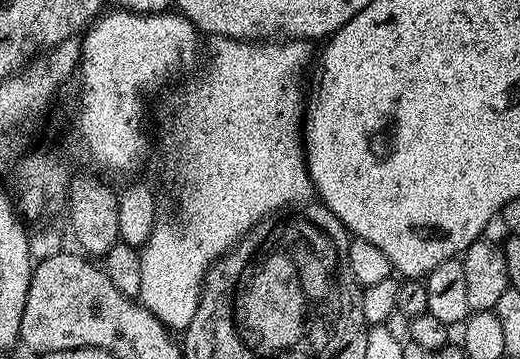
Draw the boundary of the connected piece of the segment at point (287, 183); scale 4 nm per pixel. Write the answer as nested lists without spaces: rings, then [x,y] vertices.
[[[218,36],[212,37],[210,39],[211,42],[206,43],[205,50],[211,53],[211,59],[207,62],[207,67],[203,70],[203,75],[200,76],[199,79],[196,80],[195,83],[192,84],[191,87],[188,88],[187,91],[184,92],[183,95],[179,98],[179,103],[176,104],[175,107],[171,110],[171,115],[168,116],[167,119],[163,122],[163,162],[167,165],[167,170],[171,174],[183,174],[183,178],[175,178],[171,182],[171,194],[175,197],[175,215],[172,218],[164,217],[162,220],[156,222],[155,227],[153,228],[153,232],[149,236],[149,240],[146,242],[143,247],[141,247],[141,286],[142,286],[142,295],[141,302],[142,305],[147,307],[149,312],[153,312],[156,316],[162,320],[168,328],[175,332],[183,332],[186,331],[188,324],[193,320],[193,316],[197,312],[197,304],[199,303],[199,295],[203,292],[203,279],[207,276],[207,271],[211,269],[211,265],[217,261],[217,259],[222,258],[224,254],[227,253],[228,250],[232,250],[234,246],[239,242],[240,238],[245,237],[249,231],[252,230],[254,226],[261,221],[261,219],[266,218],[269,214],[274,214],[284,208],[290,207],[292,204],[302,204],[308,199],[312,197],[313,187],[311,185],[311,174],[307,171],[307,155],[305,153],[305,138],[304,138],[304,130],[305,130],[305,90],[303,94],[303,73],[307,70],[307,65],[312,65],[313,62],[313,54],[311,58],[311,46],[312,43],[307,40],[287,40],[287,41],[279,41],[279,40],[267,40],[262,44],[256,44],[254,42],[239,42],[235,38],[220,38]]]

